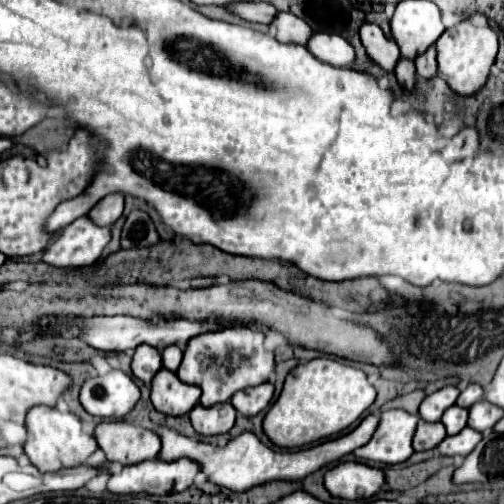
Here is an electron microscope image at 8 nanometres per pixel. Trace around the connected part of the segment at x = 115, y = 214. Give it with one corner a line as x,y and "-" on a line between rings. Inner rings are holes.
114,192
114,194
108,194
106,198
102,198
88,212
88,216
100,226
108,226
108,224
114,224
122,216
122,210
124,210
124,196
120,192

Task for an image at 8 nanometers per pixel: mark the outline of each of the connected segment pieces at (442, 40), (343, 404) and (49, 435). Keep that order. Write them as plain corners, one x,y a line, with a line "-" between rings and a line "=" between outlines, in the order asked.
468,18
446,30
438,38
436,50
438,50
438,74
442,74
448,86
456,94
474,94
478,88
484,86
490,74
490,66
498,52
498,34
490,24
486,22
478,24
=
314,358
286,376
278,400
264,416
264,432
276,446
300,448
352,426
374,398
376,390
362,370
332,358
=
34,406
26,414
26,442
24,442
24,452
28,460
44,472
56,472
60,468
68,468
74,464
84,464
88,456
98,448
94,436
86,434
82,430
82,422
76,414
72,412
60,412
58,408
48,408
48,406

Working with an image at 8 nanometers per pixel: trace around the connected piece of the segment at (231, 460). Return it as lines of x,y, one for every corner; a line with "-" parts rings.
368,414
358,424
358,428
354,428
352,432
348,432
336,440
328,440
318,446
302,448
302,450
274,450
274,448
262,444
256,438
256,434
252,434
252,432
242,432
240,436
228,440
224,446
212,446
208,442
192,440
174,430
166,430
166,428
156,430
156,432
162,438
162,450
160,450
162,460
178,460
182,456
186,456
190,460
198,460
198,464
202,466
202,472
208,476
210,482
226,486
236,492
244,492
252,486
258,486
258,484
270,482
270,480
302,480
304,476
312,474
314,470
322,468
324,464
352,454
356,448
370,442
378,422
380,422
380,414

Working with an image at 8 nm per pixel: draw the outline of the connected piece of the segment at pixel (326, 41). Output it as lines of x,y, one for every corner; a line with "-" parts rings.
316,32
306,46
318,60
328,62
336,68
350,68
354,64
354,48
346,38
332,32

